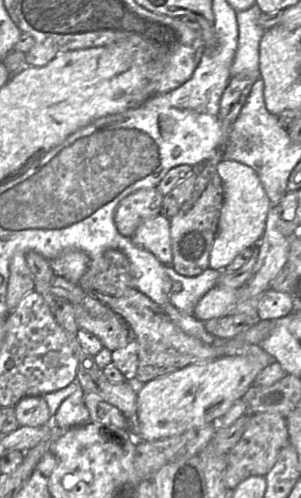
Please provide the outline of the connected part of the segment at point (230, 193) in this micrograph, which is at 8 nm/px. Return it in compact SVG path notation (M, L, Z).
M223 159L217 162L216 171L223 185L223 204L210 252L209 268L223 271L244 248L257 244L264 232L271 202L251 167L235 160Z

